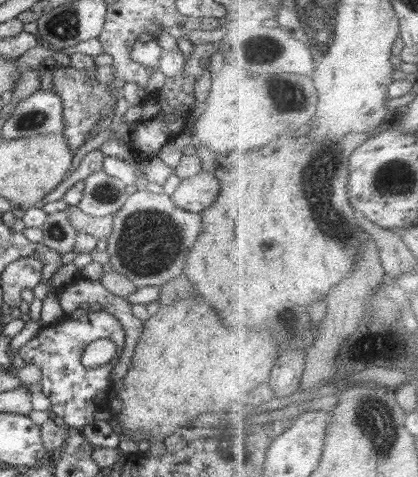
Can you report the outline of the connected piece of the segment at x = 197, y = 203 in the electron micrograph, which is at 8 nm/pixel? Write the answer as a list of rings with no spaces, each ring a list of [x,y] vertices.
[[[202,170],[183,179],[170,197],[179,208],[200,213],[215,202],[220,190],[219,179],[212,172]]]

